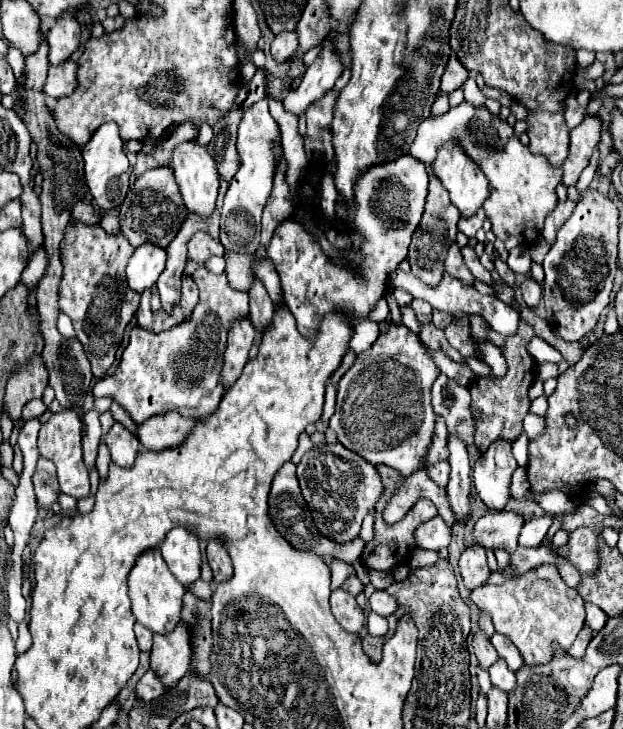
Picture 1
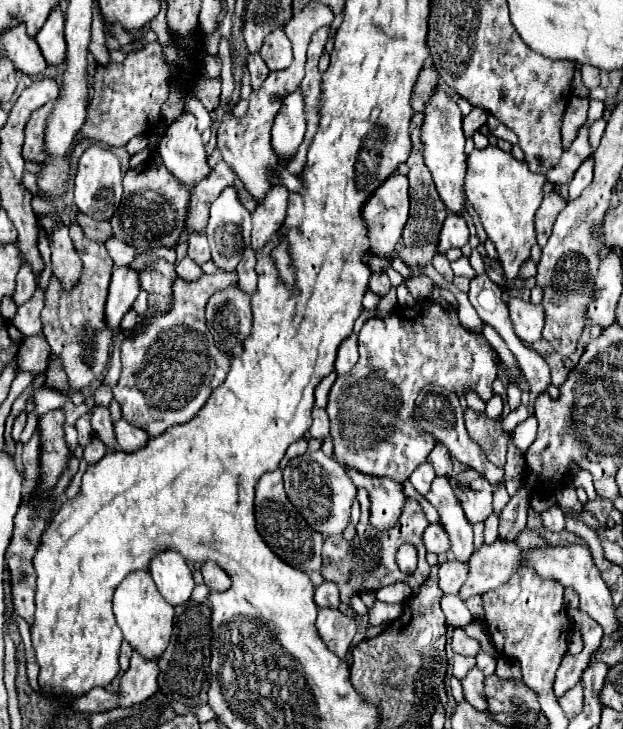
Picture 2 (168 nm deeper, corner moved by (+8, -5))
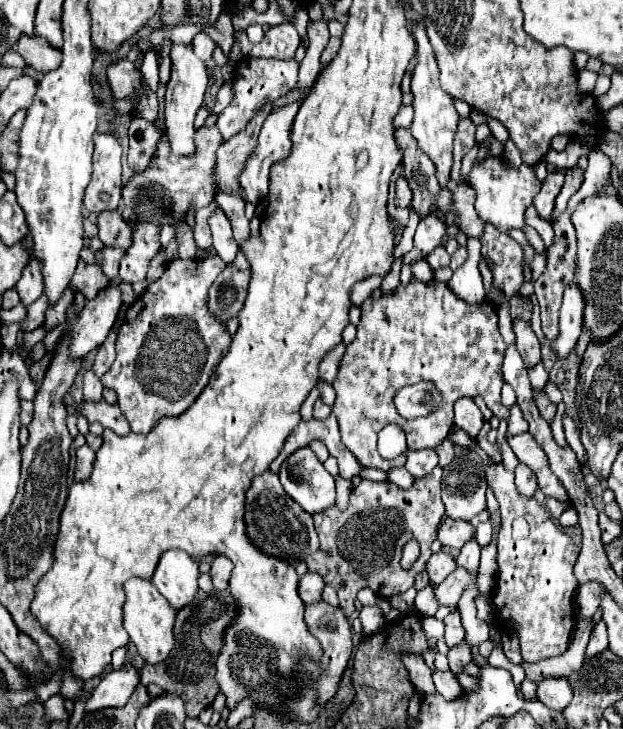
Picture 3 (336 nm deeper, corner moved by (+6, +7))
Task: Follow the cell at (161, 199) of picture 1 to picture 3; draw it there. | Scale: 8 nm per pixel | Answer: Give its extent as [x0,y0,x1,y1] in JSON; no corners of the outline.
[122,126,222,226]

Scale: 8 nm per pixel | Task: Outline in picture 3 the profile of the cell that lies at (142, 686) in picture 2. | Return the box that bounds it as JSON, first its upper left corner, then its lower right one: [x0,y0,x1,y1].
[86,664,140,712]

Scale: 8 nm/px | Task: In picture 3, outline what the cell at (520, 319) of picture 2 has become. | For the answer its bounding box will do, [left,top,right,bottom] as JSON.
[514,318,540,366]

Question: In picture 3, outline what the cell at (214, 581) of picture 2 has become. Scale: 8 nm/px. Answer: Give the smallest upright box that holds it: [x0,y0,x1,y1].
[210,556,232,590]

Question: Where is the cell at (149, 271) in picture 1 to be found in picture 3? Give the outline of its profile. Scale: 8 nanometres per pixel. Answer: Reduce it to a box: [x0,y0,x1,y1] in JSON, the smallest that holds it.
[70,282,122,358]

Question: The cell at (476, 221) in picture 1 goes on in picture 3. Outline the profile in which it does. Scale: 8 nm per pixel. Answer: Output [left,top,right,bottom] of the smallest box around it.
[402,214,448,265]

